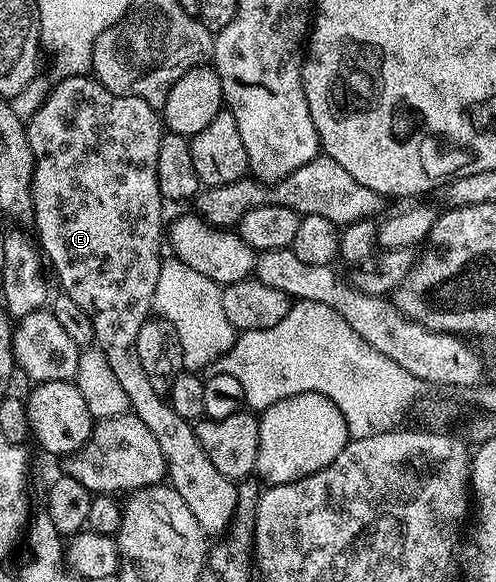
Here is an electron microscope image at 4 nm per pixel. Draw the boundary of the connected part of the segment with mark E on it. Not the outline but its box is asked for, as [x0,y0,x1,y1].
[26,74,237,538]

